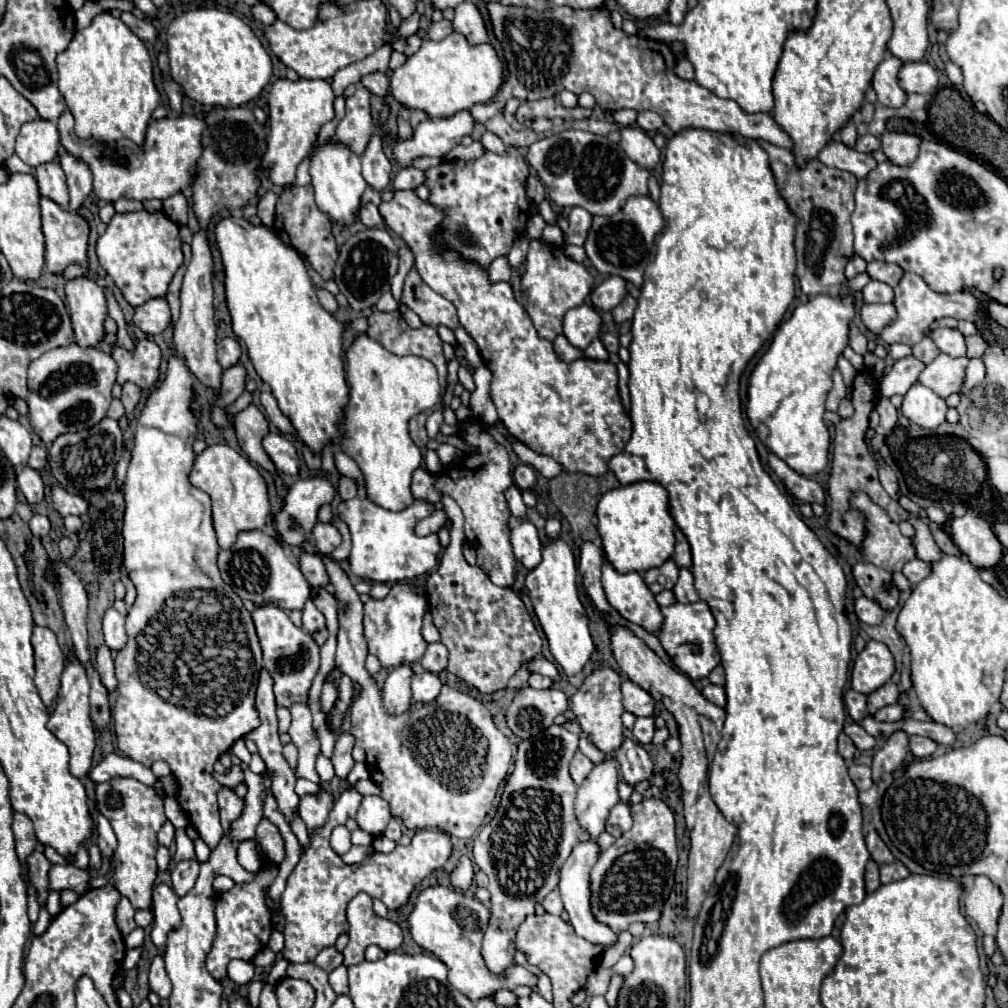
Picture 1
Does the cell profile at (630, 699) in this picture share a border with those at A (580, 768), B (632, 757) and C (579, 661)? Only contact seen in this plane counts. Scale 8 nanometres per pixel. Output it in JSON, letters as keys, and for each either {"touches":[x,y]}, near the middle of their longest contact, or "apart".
{"A":"apart","B":"apart","C":"apart"}

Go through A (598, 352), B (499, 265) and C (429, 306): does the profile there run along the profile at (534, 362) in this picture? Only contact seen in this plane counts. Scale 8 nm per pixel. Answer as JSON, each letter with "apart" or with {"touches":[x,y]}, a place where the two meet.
{"A":{"touches":[594,359]},"B":{"touches":[492,282]},"C":{"touches":[439,293]}}

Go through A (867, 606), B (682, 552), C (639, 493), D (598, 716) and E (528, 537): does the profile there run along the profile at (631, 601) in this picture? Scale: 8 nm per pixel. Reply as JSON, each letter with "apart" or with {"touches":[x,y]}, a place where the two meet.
{"A":"apart","B":"apart","C":{"touches":[619,570]},"D":"apart","E":"apart"}

